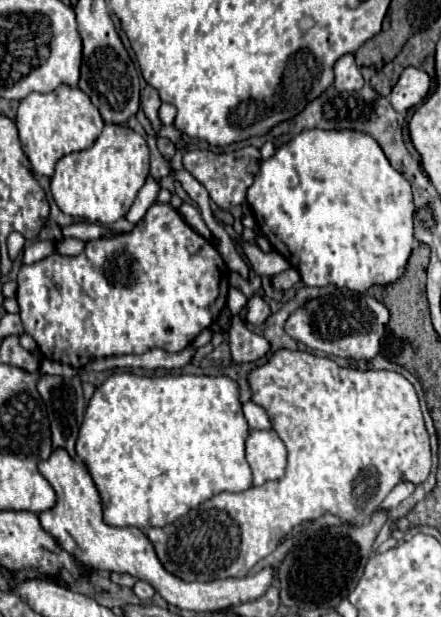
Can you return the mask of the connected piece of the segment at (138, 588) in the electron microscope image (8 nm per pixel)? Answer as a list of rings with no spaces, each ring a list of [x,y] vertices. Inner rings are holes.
[[[138,580],[134,584],[134,594],[140,598],[140,600],[150,600],[154,596],[154,588],[150,584],[146,584],[144,580]]]

